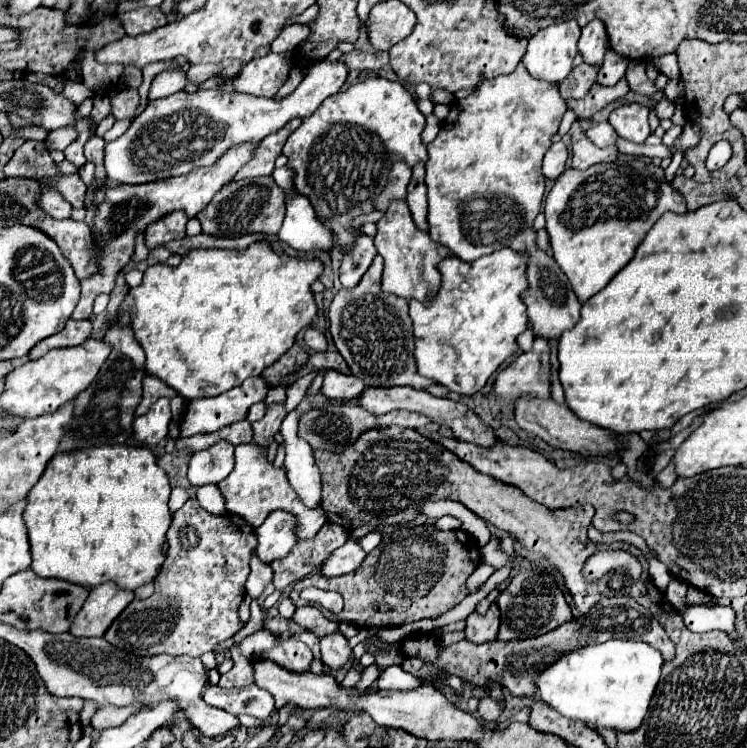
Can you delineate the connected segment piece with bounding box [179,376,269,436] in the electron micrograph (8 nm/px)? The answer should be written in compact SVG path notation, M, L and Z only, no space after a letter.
M249 378L245 380L241 386L229 390L229 392L223 392L215 398L199 398L199 400L191 400L185 408L185 414L179 422L179 434L181 436L193 436L193 434L207 434L207 432L217 432L221 430L223 426L229 426L233 422L239 422L239 420L245 420L247 414L249 414L249 408L257 402L263 402L265 396L267 396L267 390L269 386L265 384L263 378Z

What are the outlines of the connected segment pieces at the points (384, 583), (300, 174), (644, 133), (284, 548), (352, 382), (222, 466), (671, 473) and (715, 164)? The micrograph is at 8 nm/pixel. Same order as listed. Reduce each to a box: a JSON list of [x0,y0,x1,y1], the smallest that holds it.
[[291,524,481,628],[283,78,427,228],[609,104,651,144],[255,512,297,564],[321,370,365,402],[189,442,235,486],[657,464,677,488],[705,140,731,170]]

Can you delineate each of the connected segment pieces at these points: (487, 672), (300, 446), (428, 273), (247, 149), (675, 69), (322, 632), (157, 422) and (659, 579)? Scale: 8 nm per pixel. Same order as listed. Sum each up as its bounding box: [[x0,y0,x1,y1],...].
[[401,596,675,698],[280,392,329,508],[375,200,449,302],[73,144,257,320],[649,54,679,78],[292,607,338,639],[133,398,171,448],[641,550,671,590]]

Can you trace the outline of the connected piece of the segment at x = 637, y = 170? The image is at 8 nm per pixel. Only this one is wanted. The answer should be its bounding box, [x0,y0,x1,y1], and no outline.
[545,158,685,302]

